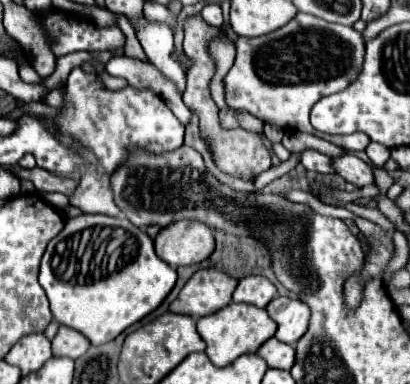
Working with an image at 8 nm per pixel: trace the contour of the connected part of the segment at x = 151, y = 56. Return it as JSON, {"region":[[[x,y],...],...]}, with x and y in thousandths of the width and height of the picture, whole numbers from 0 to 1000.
{"region":[[[346,44],[346,55],[341,55],[341,81],[332,86],[332,96],[341,102],[341,117],[346,117],[346,128],[351,128],[356,148],[361,148],[361,159],[366,159],[400,201],[410,201],[415,211],[424,211],[434,242],[449,242],[449,227],[454,227],[454,190],[449,190],[439,159],[434,159],[434,154],[420,154],[420,143],[424,143],[420,81],[415,81],[405,65],[371,65],[371,60],[361,60],[361,55]]]}

